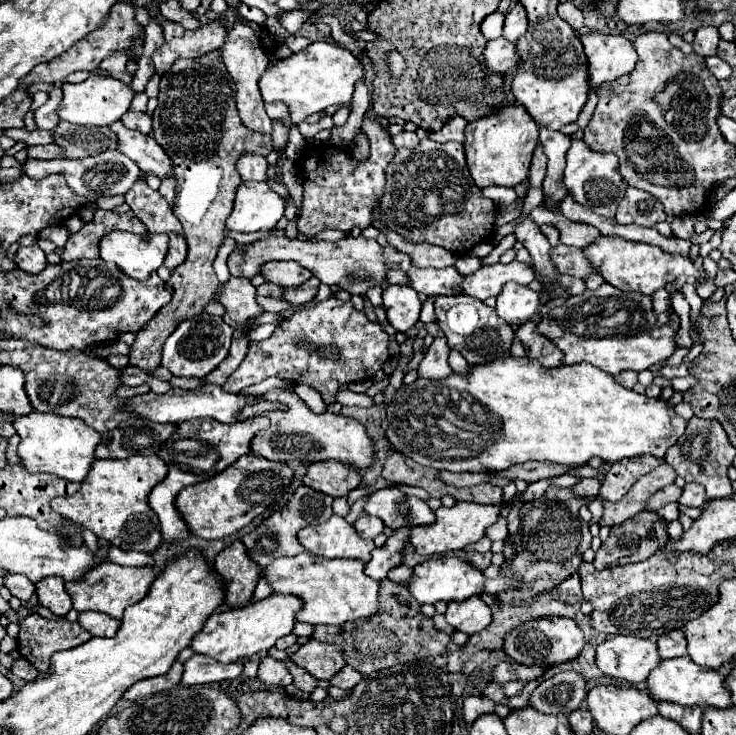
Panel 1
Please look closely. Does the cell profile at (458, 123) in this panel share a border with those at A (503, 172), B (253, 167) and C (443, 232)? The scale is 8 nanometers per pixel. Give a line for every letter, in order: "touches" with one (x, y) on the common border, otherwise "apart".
A: touches (464, 133)
B: apart
C: touches (445, 141)

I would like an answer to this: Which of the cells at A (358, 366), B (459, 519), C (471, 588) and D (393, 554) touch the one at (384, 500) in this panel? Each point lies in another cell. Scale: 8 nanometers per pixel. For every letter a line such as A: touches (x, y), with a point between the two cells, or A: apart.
A: apart
B: touches (427, 523)
C: apart
D: touches (401, 528)

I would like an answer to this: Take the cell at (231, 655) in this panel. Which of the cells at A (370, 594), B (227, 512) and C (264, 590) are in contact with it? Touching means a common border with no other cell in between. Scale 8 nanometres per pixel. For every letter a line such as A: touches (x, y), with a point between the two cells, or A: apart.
A: touches (295, 596)
B: apart
C: touches (261, 598)

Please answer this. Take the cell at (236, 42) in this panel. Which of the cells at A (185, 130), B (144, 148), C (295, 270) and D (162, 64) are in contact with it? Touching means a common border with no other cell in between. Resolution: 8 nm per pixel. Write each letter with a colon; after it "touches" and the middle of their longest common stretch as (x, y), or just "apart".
A: touches (242, 122)
B: apart
C: apart
D: touches (224, 39)

